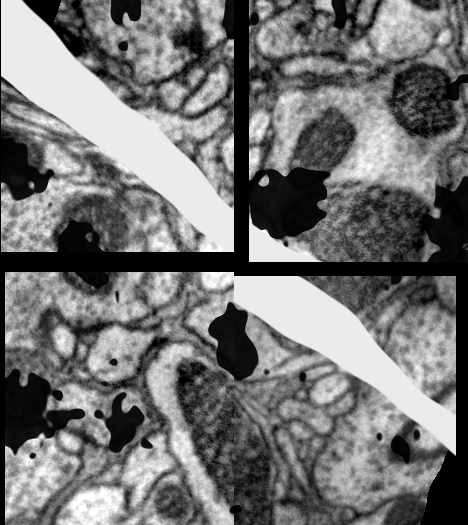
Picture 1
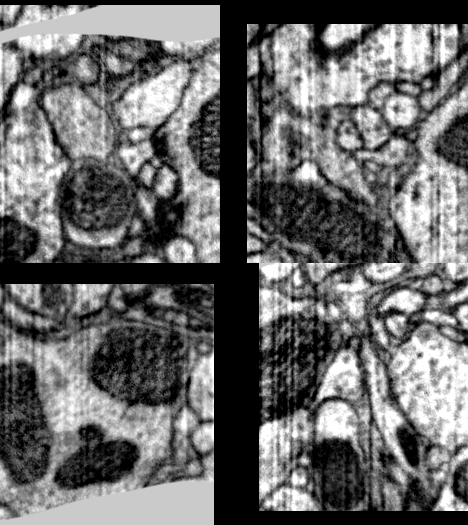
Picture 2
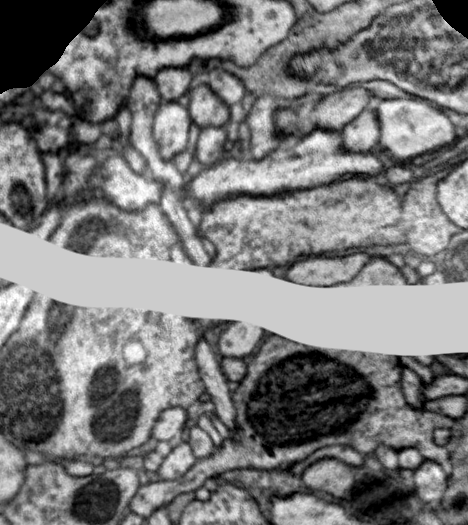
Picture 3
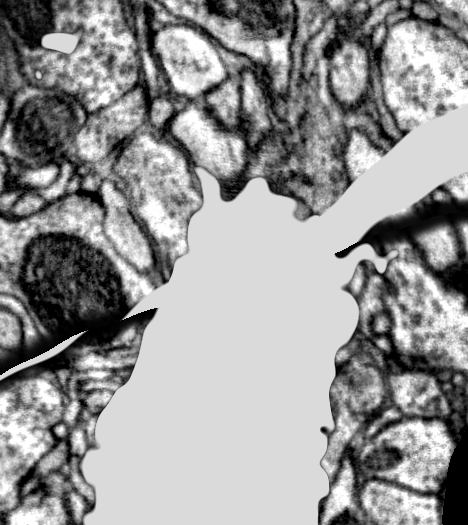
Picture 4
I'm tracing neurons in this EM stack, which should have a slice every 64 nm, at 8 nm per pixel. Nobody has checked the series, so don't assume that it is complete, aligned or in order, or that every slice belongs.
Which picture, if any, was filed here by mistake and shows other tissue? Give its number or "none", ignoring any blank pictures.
none

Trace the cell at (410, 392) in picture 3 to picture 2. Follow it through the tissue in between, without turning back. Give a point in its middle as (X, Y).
(165, 183)

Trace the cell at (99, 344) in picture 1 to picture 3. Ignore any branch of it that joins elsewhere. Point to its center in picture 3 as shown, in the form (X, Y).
(312, 272)

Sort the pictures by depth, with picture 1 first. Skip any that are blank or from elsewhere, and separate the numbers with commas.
1, 2, 4, 3

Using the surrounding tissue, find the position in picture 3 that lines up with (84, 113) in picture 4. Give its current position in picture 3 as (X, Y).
(454, 229)

